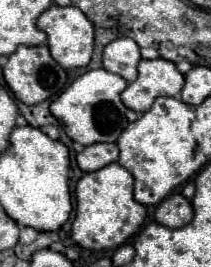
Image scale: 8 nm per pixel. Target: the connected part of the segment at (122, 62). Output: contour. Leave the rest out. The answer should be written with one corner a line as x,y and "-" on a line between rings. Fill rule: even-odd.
117,38
103,50
103,68
123,76
127,82
133,82
137,78
139,60
139,46
131,38

